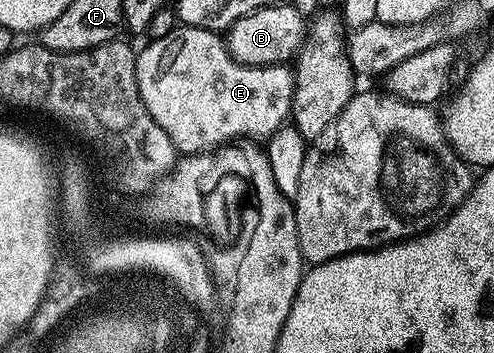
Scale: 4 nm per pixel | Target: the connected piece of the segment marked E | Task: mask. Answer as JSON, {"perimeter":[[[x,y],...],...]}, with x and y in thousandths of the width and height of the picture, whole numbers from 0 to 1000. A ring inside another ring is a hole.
{"perimeter":[[[362,68],[346,93],[332,99],[332,110],[304,116],[289,139],[281,136],[271,176],[283,280],[291,280],[300,326],[308,326],[308,337],[332,360],[332,374],[340,394],[348,394],[362,436],[421,428],[496,382],[514,394],[545,394],[589,329],[587,295],[595,286],[593,204],[571,178],[484,184],[468,167],[451,108],[431,82]]]}

